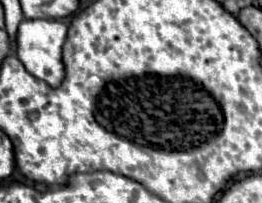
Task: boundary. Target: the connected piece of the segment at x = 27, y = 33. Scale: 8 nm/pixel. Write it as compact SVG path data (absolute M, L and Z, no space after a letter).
M24 19L18 29L18 39L16 39L16 57L22 61L28 73L32 73L36 79L46 81L50 87L60 87L66 75L66 67L62 61L62 45L66 41L68 27L62 21L54 19L34 19L28 21Z

